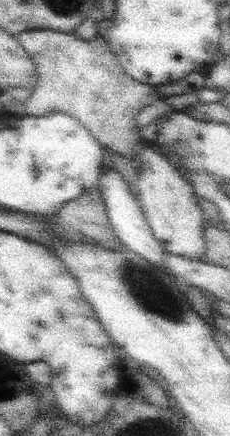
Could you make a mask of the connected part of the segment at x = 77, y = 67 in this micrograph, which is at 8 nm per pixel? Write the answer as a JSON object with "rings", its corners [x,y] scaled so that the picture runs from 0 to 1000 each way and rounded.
{"rings":[[[113,69],[78,78],[78,96],[157,147],[165,170],[157,197],[104,239],[104,261],[200,266],[278,257],[330,271],[435,326],[435,335],[487,353],[583,367],[609,335],[626,335],[583,271],[652,234],[713,229],[757,248],[757,257],[791,257],[809,243],[861,243],[861,211],[713,220],[670,206],[670,197],[565,179],[513,147],[461,87],[435,78],[409,92],[348,92],[322,73],[278,78],[252,69]]]}

